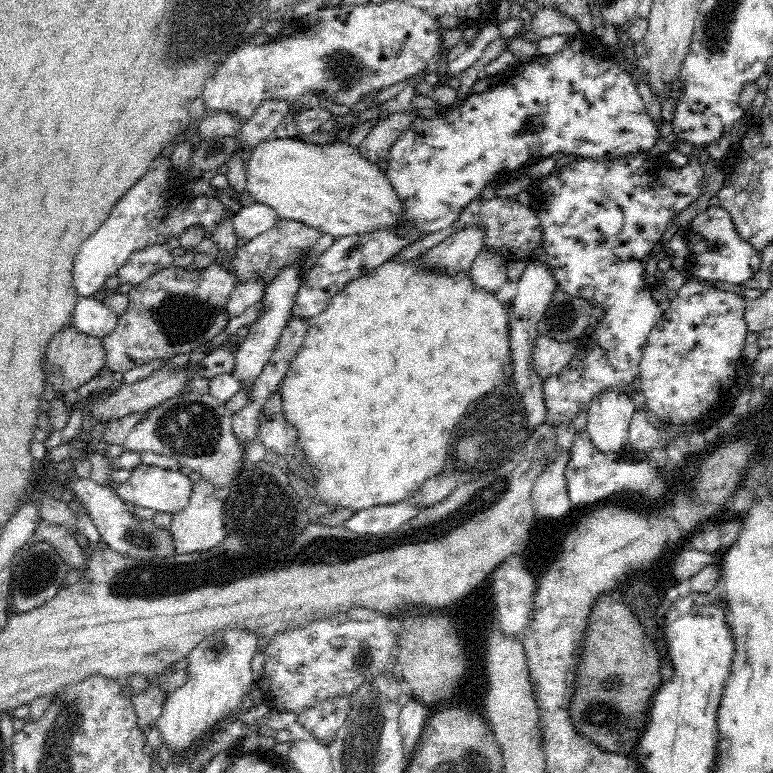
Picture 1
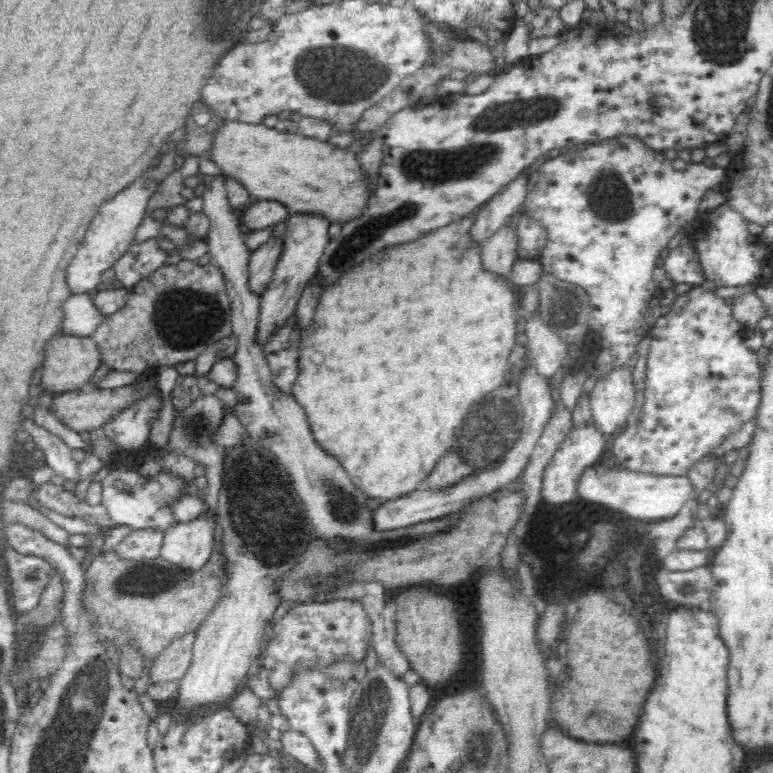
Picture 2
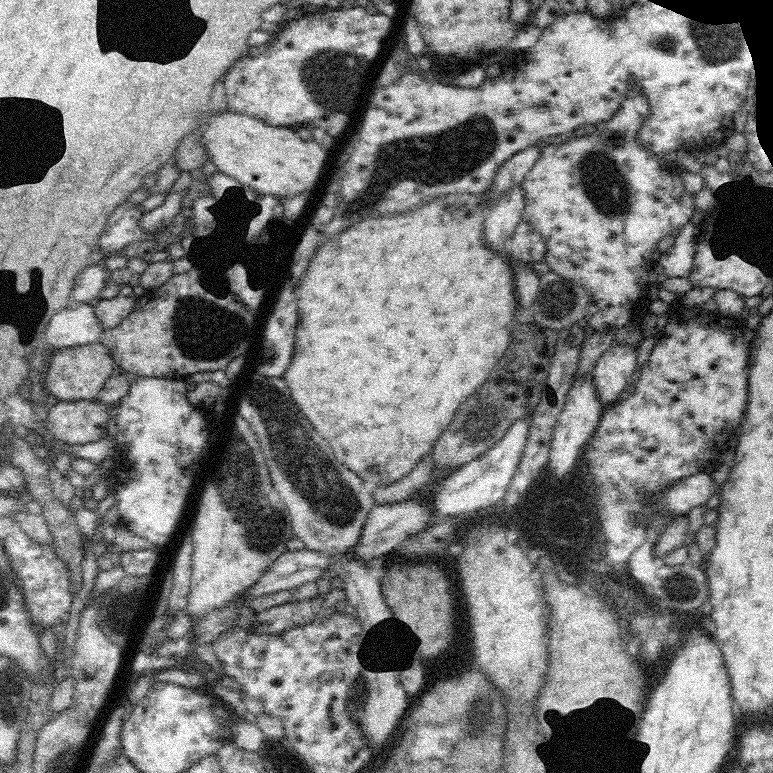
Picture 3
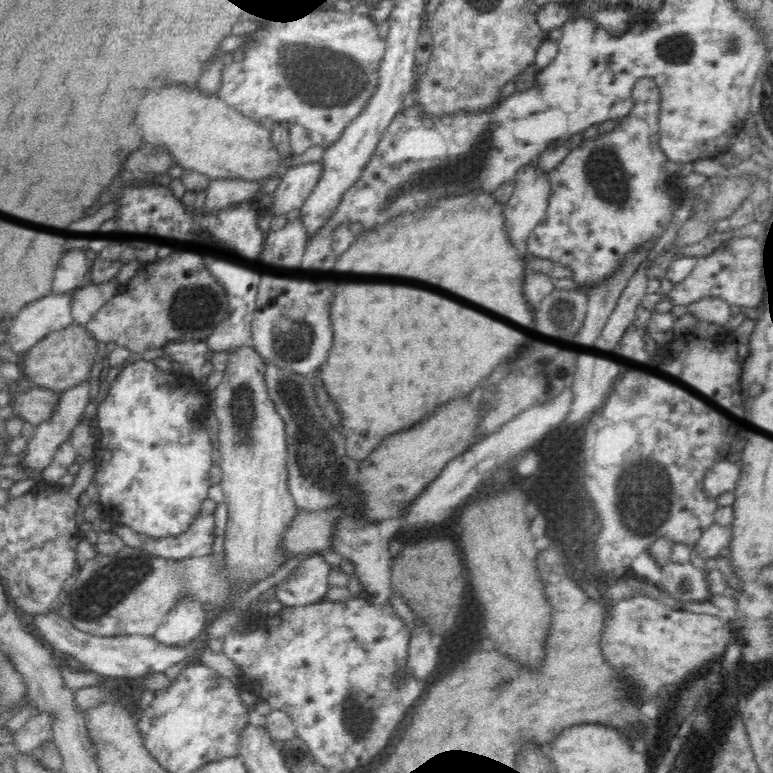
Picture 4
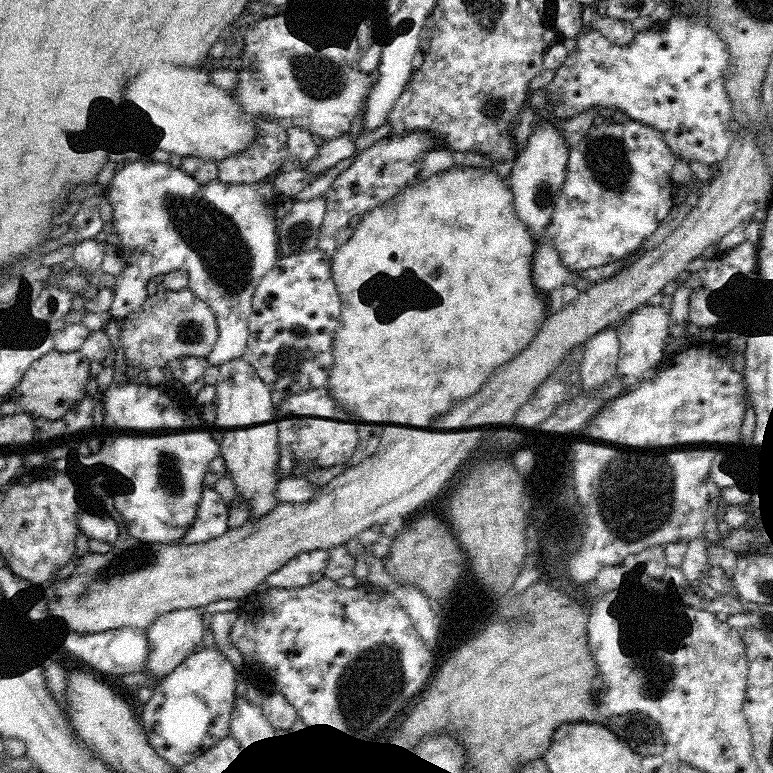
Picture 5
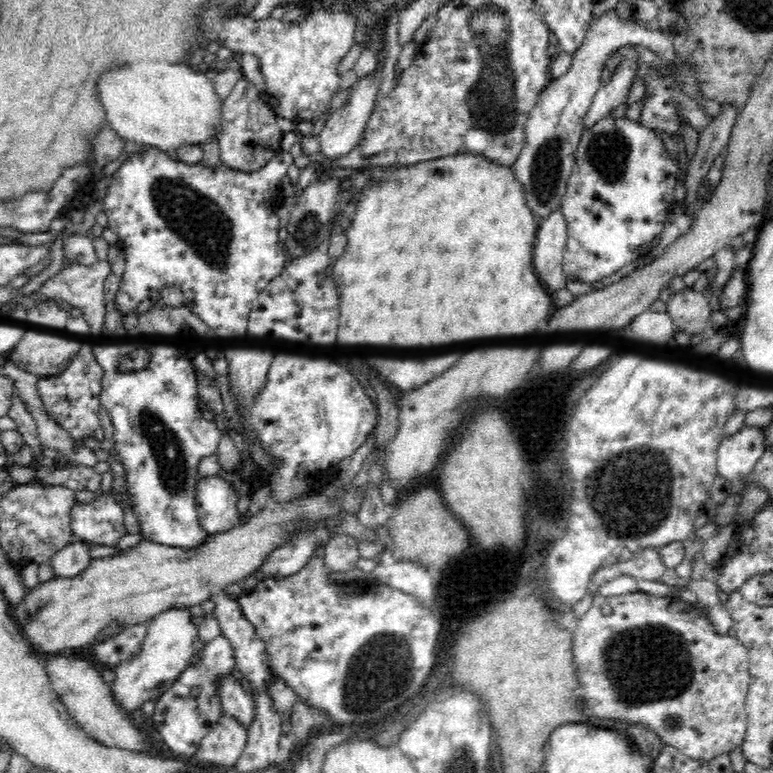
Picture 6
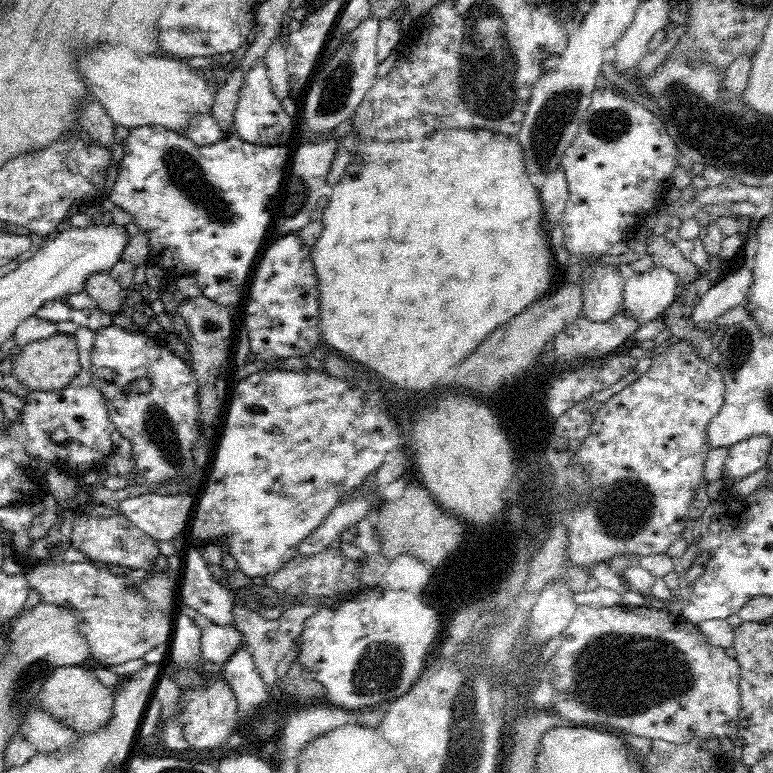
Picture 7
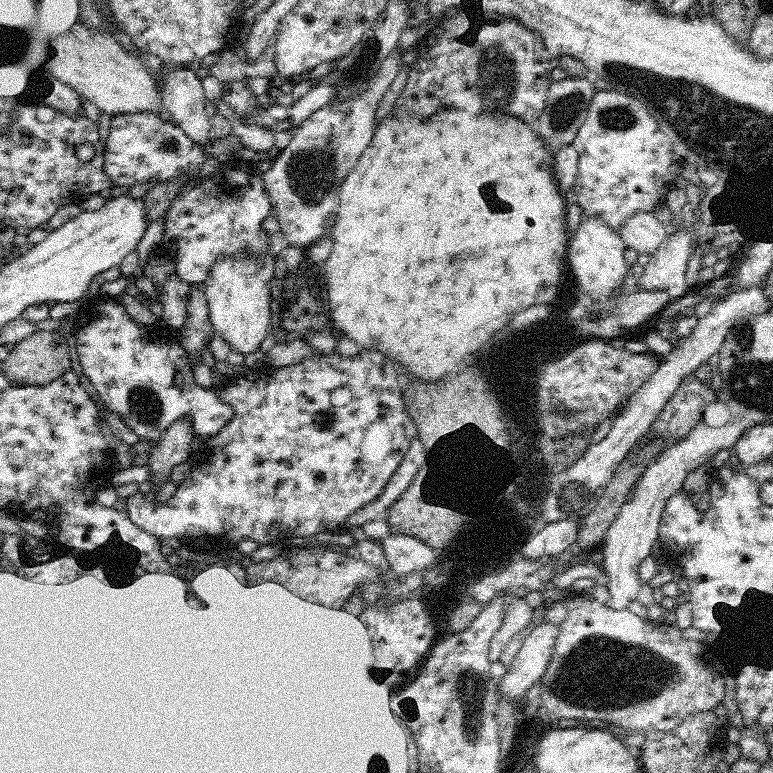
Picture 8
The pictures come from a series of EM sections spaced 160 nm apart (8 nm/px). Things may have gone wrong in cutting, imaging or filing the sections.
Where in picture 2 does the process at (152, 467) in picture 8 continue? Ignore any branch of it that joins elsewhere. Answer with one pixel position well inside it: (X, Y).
(173, 315)

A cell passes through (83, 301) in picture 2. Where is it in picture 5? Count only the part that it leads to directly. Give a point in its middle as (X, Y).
(0, 378)

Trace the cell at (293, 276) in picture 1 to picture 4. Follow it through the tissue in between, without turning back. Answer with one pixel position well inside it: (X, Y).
(344, 163)

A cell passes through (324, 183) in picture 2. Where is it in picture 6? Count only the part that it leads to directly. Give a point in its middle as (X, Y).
(164, 106)

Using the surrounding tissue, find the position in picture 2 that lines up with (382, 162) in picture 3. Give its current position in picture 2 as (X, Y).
(401, 171)

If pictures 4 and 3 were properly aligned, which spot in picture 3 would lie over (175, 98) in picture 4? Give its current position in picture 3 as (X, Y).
(192, 96)

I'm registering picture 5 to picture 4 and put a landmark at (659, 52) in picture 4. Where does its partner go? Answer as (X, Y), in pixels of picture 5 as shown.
(660, 55)

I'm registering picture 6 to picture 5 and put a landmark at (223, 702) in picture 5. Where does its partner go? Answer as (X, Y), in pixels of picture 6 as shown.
(224, 702)

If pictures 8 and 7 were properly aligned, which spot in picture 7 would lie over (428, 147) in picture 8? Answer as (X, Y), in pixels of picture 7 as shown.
(417, 144)

